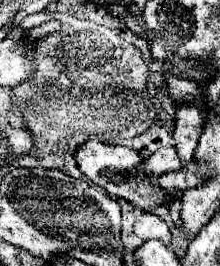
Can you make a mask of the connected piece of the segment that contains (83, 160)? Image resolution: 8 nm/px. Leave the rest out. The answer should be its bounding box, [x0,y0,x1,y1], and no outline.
[75,141,183,211]

